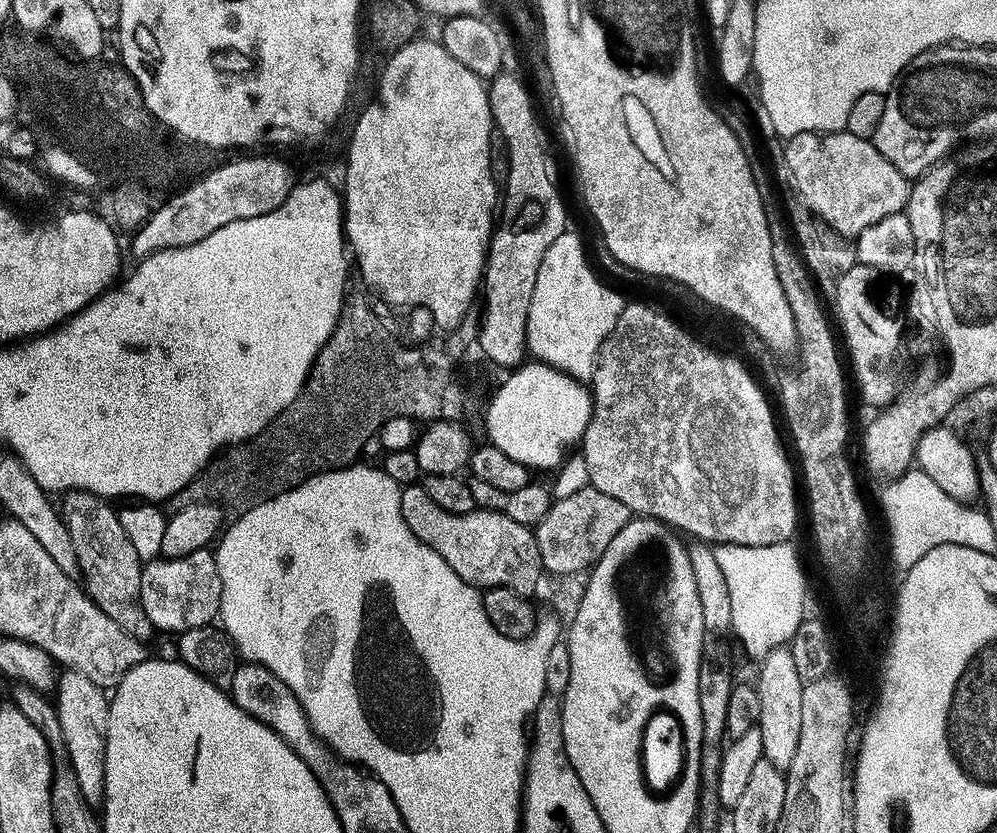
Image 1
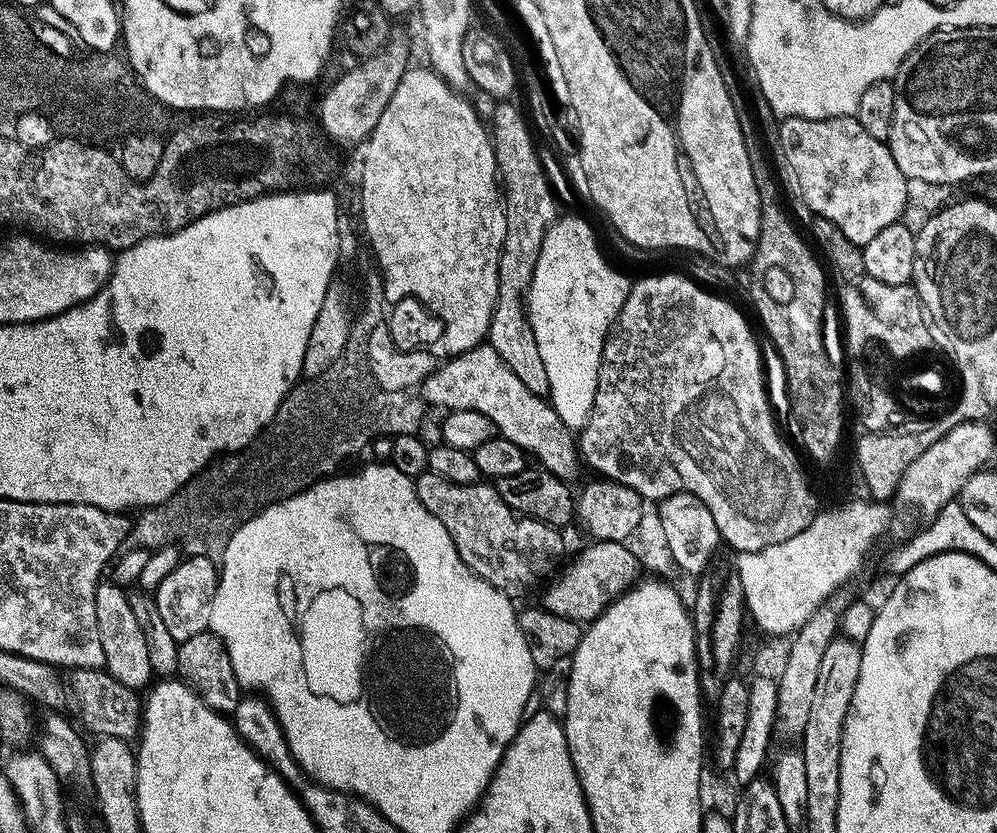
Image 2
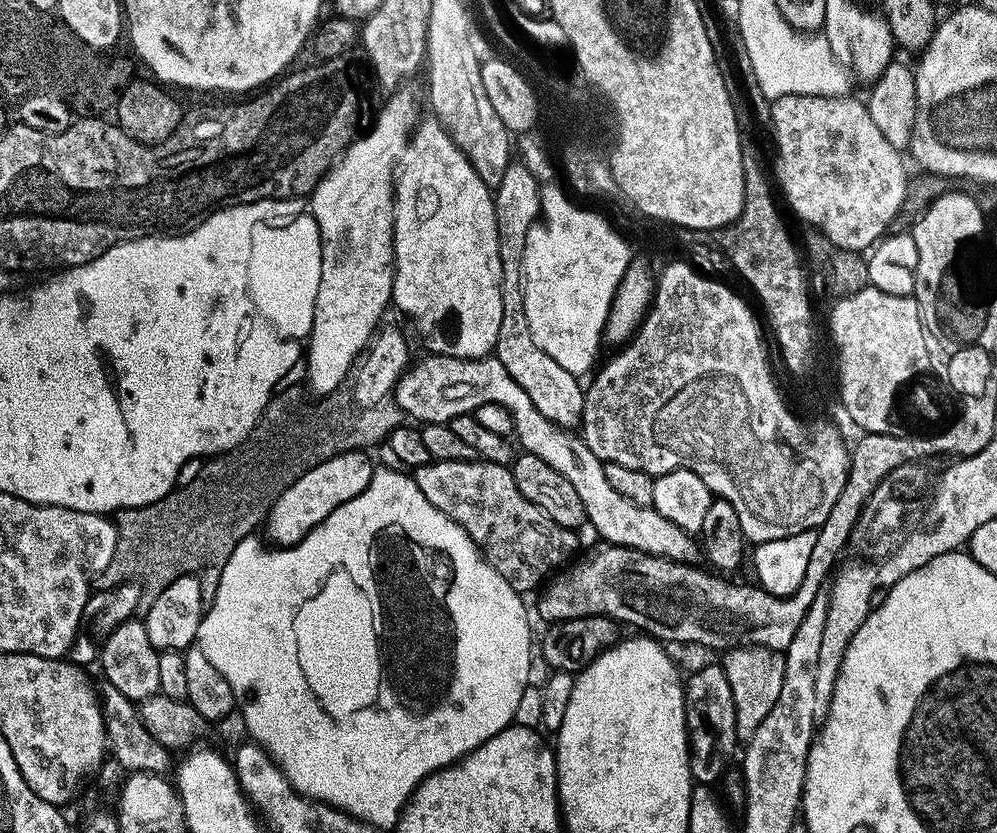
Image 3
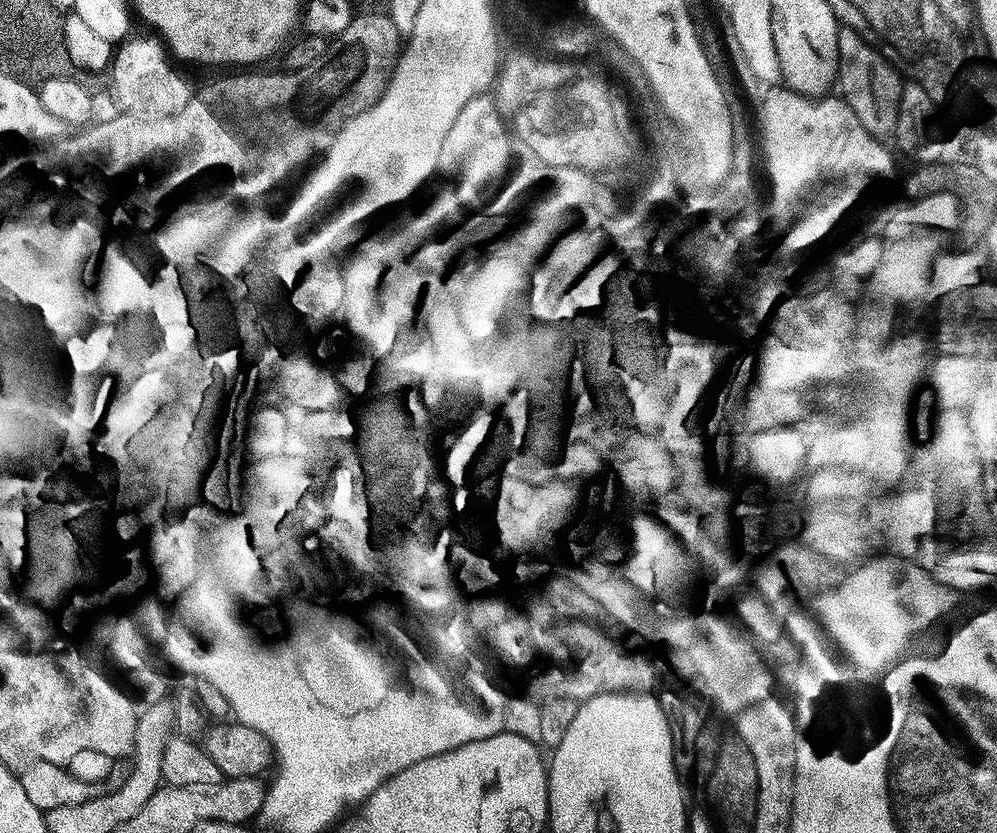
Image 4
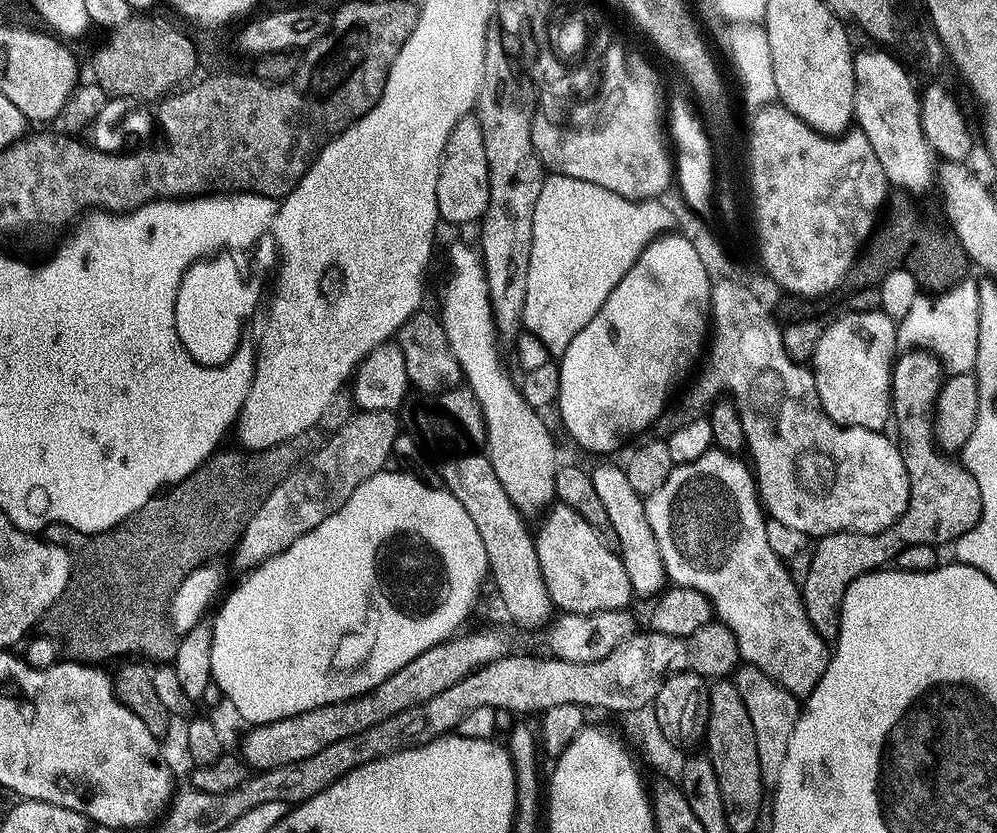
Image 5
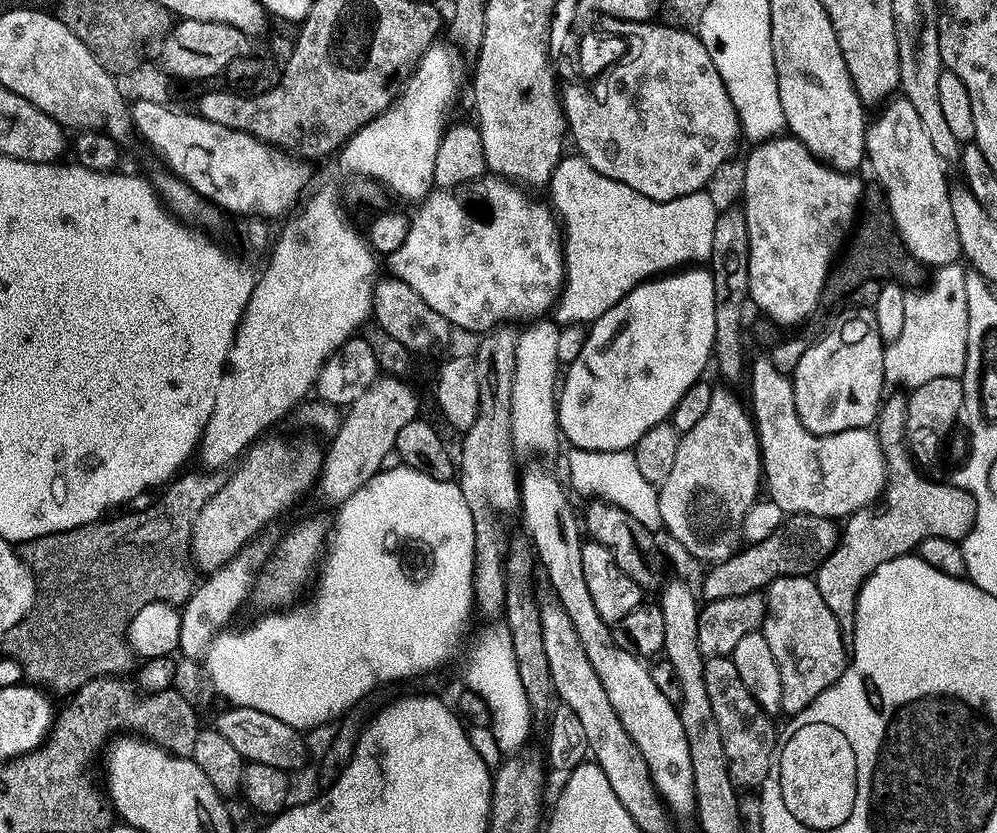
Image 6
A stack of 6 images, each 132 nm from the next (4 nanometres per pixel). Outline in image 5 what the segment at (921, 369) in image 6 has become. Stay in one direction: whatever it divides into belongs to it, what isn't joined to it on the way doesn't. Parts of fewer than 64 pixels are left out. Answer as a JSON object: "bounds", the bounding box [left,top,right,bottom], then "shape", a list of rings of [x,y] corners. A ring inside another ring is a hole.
{"bounds":[896,279,979,375],"shape":[[[967,279],[952,287],[950,291],[939,293],[936,297],[918,294],[913,305],[897,323],[896,345],[899,349],[924,349],[935,354],[941,361],[943,371],[949,375],[972,372],[977,358],[979,324],[979,290],[973,279]]]}

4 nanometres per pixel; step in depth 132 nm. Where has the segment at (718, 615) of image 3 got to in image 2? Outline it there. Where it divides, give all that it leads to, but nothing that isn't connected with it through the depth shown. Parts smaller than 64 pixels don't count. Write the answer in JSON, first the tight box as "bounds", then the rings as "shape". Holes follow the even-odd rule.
{"bounds":[542,540,641,622],"shape":[[[597,540],[589,545],[589,548],[582,549],[572,561],[569,559],[547,581],[546,587],[543,589],[545,592],[542,607],[550,614],[558,614],[558,618],[577,622],[595,620],[619,596],[623,596],[633,584],[637,583],[638,577],[641,575],[640,563],[620,542]]]}

